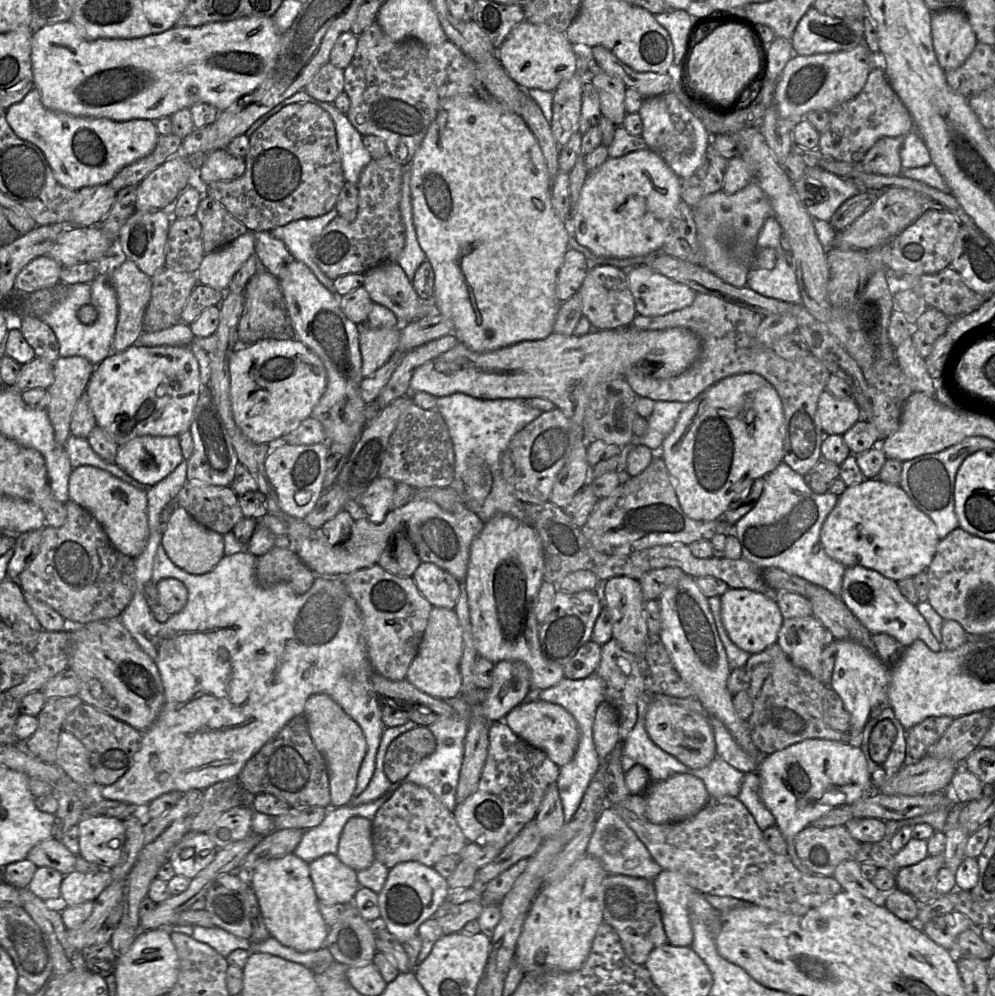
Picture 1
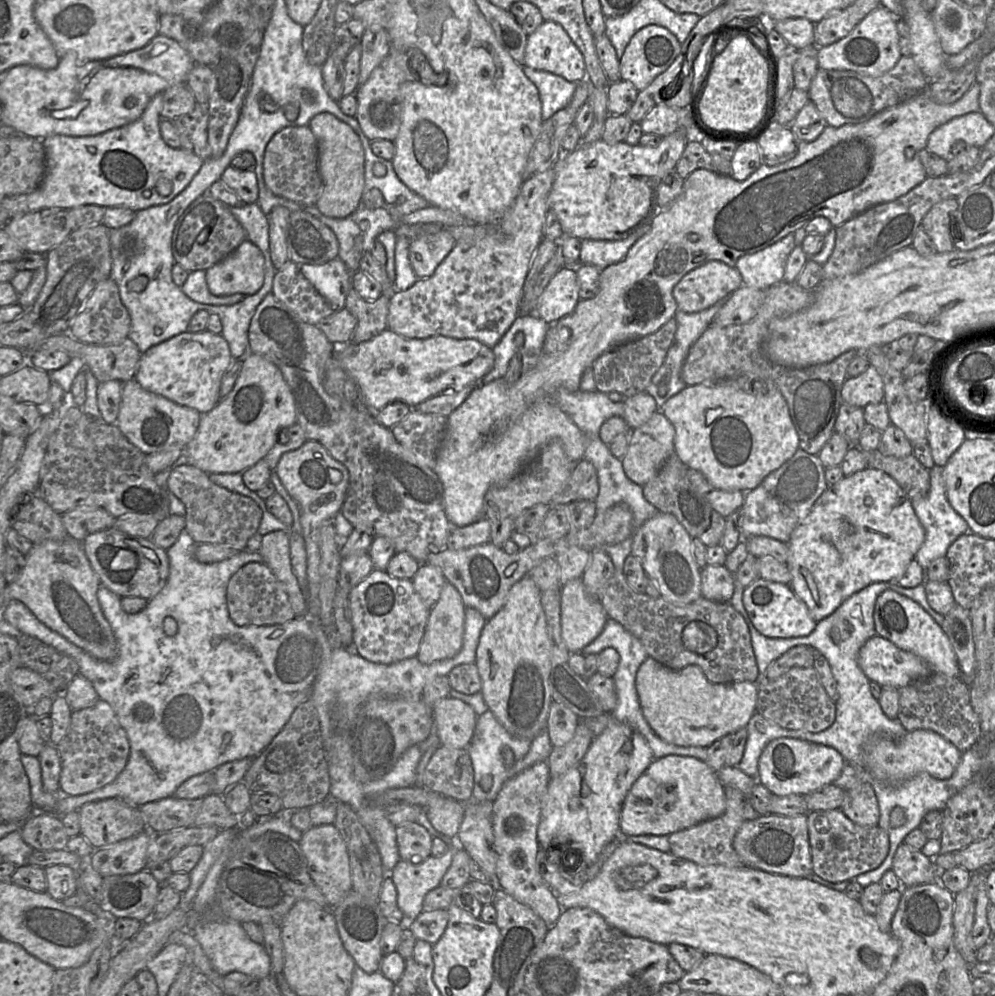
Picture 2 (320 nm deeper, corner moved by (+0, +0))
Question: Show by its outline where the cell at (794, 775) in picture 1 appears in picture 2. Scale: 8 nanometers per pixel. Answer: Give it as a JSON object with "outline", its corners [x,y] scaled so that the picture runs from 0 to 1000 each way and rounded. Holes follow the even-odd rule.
{"outline":[[[782,741],[767,753],[762,768],[761,785],[780,799],[811,798],[836,787],[844,778],[849,762],[838,751],[816,745]]]}

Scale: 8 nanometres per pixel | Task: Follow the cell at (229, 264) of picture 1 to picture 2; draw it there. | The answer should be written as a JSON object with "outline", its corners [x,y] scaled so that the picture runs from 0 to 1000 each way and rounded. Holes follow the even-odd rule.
{"outline":[[[249,352],[234,392],[210,414],[203,416],[195,440],[186,449],[189,466],[208,476],[243,475],[265,461],[279,442],[282,432],[298,425],[294,396],[281,370],[262,356]]]}

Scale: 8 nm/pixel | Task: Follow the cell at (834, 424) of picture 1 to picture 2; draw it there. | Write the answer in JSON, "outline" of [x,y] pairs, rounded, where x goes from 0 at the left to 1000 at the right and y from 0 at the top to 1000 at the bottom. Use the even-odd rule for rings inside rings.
{"outline":[[[873,367],[859,380],[851,380],[845,391],[846,405],[863,410],[888,402],[888,386],[881,371]]]}

